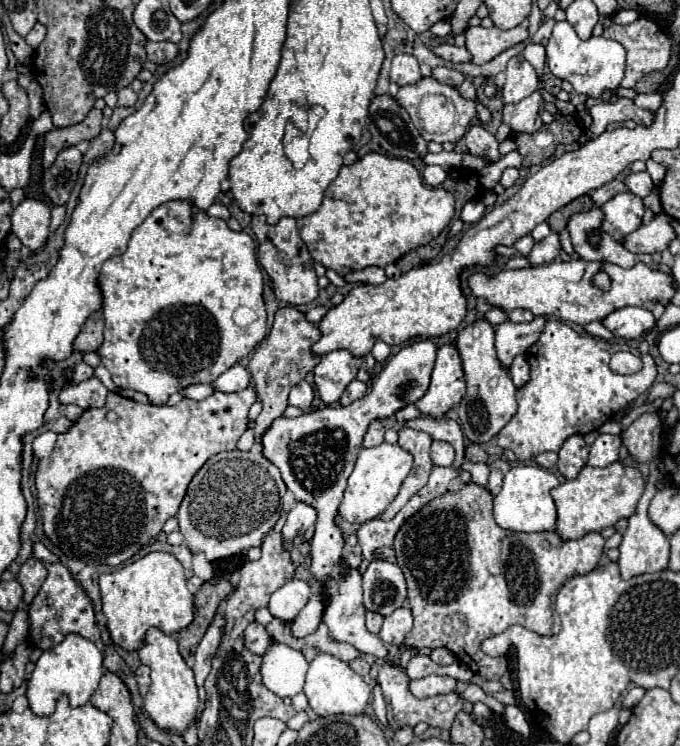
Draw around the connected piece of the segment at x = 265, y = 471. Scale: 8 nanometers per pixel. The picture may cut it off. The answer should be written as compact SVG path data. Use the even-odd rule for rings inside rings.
M235 448L231 452L219 452L201 466L201 470L193 476L189 484L189 490L177 514L181 534L185 536L191 552L193 554L203 552L209 562L229 558L235 554L245 554L253 546L261 548L265 536L273 530L273 526L281 518L281 512L283 512L281 498L285 496L285 492L287 492L287 486L279 474L279 468L273 462L269 462L259 450L241 452Z

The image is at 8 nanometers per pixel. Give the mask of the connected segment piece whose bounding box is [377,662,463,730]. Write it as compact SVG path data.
M385 662L379 668L377 682L379 682L379 686L383 690L383 696L385 696L385 702L387 702L387 720L389 720L391 730L399 730L403 726L417 726L419 722L427 722L429 726L449 730L451 724L453 724L453 718L463 708L463 702L461 702L459 694L455 694L455 692L441 694L441 696L431 696L431 698L423 698L423 700L411 696L411 692L407 690L409 676L399 666L393 666L389 662Z

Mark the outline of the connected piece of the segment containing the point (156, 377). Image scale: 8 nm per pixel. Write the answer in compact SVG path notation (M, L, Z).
M183 200L155 208L143 224L133 230L125 254L103 264L99 286L105 318L105 340L99 348L101 362L119 388L137 390L153 404L165 404L171 394L191 384L215 382L267 334L263 274L255 258L251 236L229 230L227 222L209 218Z

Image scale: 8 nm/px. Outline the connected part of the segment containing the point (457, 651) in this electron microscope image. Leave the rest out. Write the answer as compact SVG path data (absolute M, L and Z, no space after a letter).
M473 482L459 492L447 492L431 500L399 528L393 548L409 586L409 604L415 620L405 636L405 644L413 648L447 648L481 678L499 680L507 672L507 658L487 656L481 650L481 642L515 624L541 636L551 636L555 594L567 578L589 574L597 568L605 538L599 532L589 532L579 540L563 542L555 532L507 532L495 524L491 500L493 496Z

